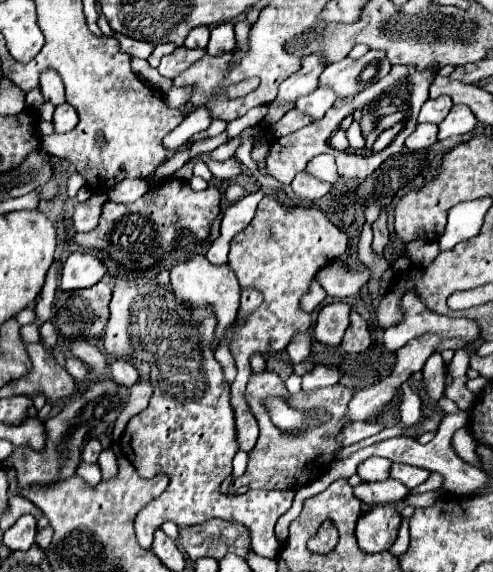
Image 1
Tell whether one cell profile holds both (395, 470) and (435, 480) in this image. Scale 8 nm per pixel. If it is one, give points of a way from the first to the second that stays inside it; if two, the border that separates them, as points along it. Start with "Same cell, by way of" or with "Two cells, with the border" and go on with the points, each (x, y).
Two cells, with the border (410, 490), (426, 482), (430, 477), (431, 472)

